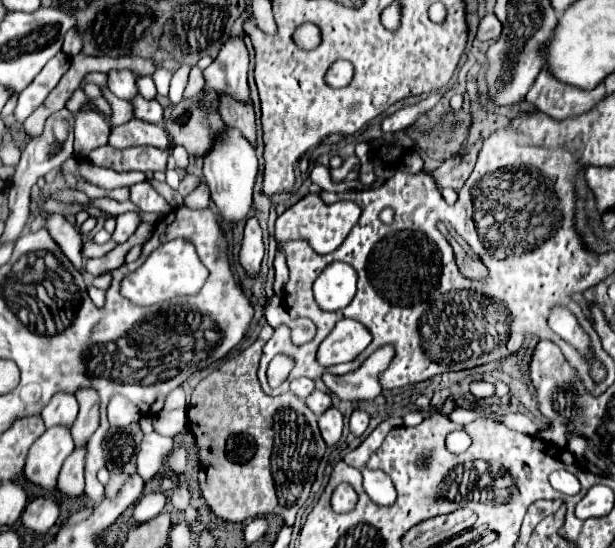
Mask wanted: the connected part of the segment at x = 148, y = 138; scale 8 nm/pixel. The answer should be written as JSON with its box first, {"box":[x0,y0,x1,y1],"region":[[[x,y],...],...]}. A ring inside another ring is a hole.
{"box":[110,120,170,150],"region":[[[130,120],[122,126],[112,128],[110,146],[114,148],[130,148],[130,146],[154,146],[160,150],[170,150],[170,140],[162,124],[150,124],[144,120]]]}

